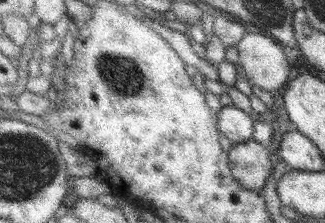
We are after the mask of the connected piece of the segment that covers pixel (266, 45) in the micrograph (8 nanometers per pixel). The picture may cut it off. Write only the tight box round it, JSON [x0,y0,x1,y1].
[236,32,290,91]

